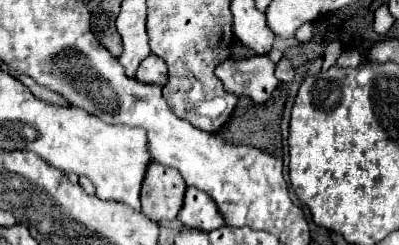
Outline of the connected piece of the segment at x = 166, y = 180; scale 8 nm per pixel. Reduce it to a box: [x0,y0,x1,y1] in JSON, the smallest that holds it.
[141,163,187,219]

